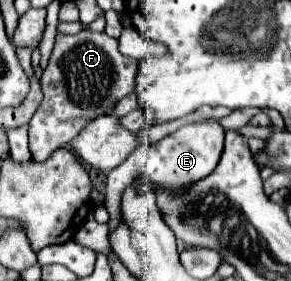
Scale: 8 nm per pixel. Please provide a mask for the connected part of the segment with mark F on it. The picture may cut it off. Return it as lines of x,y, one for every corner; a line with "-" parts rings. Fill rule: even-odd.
82,29
76,35
58,35
48,67
40,77
44,93
30,121
30,151
32,157
46,159
54,149
70,145
70,141
96,117
108,115
120,99
134,93
138,75
138,61
124,57
118,51
118,41
106,33
-
70,119
82,119
86,123
66,123

